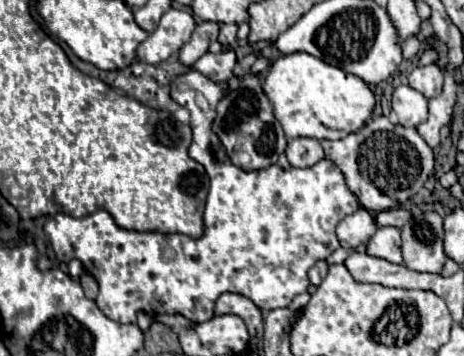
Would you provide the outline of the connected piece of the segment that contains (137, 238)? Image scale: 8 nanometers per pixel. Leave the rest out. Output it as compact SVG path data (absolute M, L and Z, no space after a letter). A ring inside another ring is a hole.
M189 70L187 74L175 78L171 84L171 98L177 100L191 112L193 144L189 148L191 158L201 162L209 174L211 188L205 204L205 232L201 238L189 238L185 234L161 234L161 232L135 232L119 228L105 210L97 210L83 218L73 218L67 214L57 214L47 220L45 234L53 244L53 250L61 262L79 258L85 270L97 280L99 296L97 306L103 314L121 324L133 324L141 308L155 316L159 314L181 314L191 322L207 322L213 318L215 300L223 292L235 292L253 300L261 310L287 308L297 294L307 292L309 268L317 260L325 260L331 252L339 248L335 236L337 224L359 210L359 202L351 190L347 190L341 170L331 160L319 160L311 168L291 168L283 170L279 166L269 166L261 172L245 172L231 166L223 146L215 134L211 134L211 122L215 118L215 106L223 98L223 90L205 78L203 74ZM197 96L207 100L207 110L201 110Z

